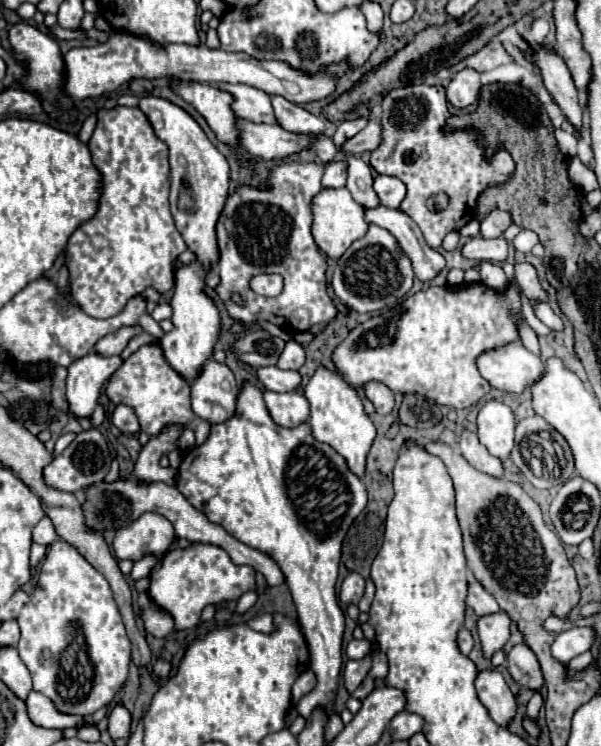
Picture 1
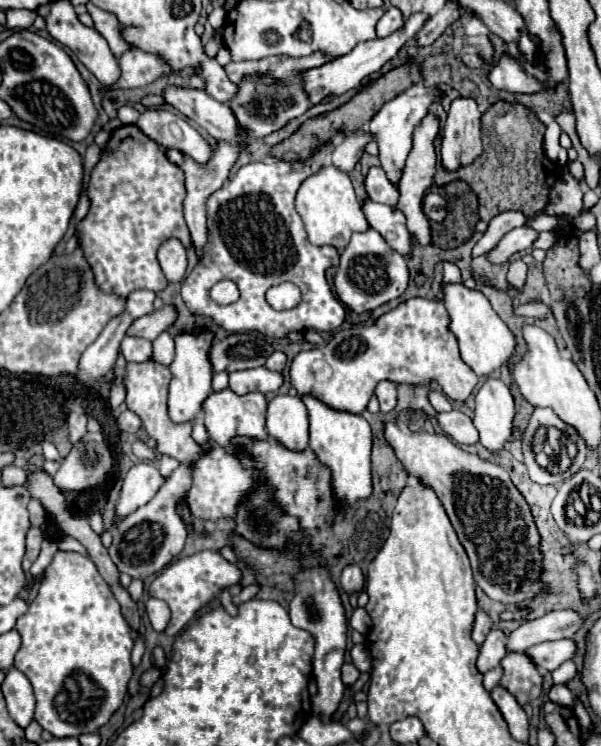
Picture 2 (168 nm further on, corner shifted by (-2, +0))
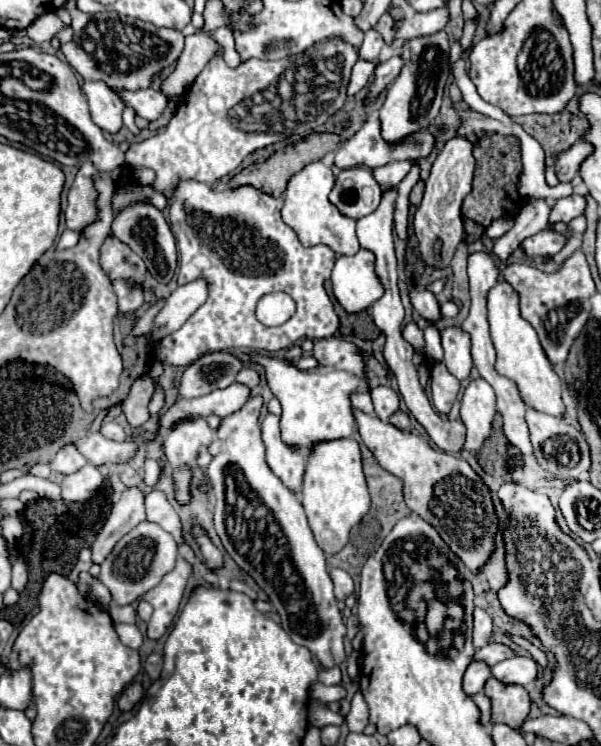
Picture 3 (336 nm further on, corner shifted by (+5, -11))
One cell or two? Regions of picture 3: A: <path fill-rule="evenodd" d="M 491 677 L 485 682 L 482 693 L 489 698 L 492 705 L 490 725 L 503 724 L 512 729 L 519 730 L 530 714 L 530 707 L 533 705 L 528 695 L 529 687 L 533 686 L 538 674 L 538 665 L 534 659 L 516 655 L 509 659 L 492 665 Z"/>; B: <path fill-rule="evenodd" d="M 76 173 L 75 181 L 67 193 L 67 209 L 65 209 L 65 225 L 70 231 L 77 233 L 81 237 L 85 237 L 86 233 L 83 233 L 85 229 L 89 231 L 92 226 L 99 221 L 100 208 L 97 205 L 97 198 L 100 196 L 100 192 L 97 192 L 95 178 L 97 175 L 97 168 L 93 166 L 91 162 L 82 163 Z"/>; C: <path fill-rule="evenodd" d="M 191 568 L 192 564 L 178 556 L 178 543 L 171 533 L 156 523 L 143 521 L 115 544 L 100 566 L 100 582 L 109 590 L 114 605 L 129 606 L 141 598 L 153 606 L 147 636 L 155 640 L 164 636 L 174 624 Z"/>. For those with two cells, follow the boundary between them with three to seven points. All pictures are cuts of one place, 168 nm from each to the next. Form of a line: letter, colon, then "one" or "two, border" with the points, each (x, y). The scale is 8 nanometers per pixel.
A: two, border (491, 676), (506, 685), (516, 684), (528, 687)
B: one
C: two, border (178, 556), (173, 566), (141, 598)

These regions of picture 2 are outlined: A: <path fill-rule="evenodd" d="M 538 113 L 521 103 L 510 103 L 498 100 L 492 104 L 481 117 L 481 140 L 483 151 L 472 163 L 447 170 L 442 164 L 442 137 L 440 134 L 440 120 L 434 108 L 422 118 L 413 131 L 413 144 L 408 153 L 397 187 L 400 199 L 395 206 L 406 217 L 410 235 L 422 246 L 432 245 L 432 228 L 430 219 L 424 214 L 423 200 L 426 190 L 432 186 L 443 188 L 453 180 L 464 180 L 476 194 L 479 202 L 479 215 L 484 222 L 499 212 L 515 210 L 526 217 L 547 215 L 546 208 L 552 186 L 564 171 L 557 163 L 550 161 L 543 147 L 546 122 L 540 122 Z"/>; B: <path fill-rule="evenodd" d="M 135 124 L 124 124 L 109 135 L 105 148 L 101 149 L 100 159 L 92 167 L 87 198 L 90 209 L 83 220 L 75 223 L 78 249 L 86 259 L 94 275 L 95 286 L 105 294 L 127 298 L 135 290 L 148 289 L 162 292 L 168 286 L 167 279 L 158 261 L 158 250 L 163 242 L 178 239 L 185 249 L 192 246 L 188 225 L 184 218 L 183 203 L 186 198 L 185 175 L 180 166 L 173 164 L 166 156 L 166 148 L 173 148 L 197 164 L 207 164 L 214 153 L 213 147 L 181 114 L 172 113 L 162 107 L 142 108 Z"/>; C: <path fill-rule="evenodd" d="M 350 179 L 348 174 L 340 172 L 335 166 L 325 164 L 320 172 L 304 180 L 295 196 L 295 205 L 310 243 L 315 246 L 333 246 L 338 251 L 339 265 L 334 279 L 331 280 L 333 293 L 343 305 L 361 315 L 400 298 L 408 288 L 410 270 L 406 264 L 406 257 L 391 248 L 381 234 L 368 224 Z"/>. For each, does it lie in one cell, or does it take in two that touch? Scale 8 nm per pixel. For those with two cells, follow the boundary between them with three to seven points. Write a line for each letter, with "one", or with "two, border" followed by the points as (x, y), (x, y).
A: two, border (439, 133), (433, 139), (433, 149), (436, 155), (435, 173), (433, 176), (435, 184)
B: two, border (135, 124), (150, 137), (164, 149)
C: two, border (371, 227), (364, 231), (355, 232), (338, 252)

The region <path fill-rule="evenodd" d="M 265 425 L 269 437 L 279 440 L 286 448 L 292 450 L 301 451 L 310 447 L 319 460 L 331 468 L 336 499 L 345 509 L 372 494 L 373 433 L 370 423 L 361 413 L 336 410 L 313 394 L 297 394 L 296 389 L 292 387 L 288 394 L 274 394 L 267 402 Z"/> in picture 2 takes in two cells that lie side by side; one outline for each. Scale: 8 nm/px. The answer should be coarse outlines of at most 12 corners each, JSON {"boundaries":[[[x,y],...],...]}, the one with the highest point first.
{"boundaries":[[[297,394],[309,447],[345,509],[373,492],[373,433],[362,414]],[[274,394],[269,437],[292,450],[309,447],[309,415],[300,397]]]}

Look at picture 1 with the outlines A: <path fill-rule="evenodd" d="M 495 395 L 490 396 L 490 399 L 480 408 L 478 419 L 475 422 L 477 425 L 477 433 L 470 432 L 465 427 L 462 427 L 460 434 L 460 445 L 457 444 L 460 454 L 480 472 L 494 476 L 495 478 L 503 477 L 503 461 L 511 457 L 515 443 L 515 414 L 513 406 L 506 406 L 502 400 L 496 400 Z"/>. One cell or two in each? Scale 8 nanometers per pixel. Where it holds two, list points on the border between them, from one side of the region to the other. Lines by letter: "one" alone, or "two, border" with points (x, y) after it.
A: two, border (477, 433), (477, 439), (502, 461)

